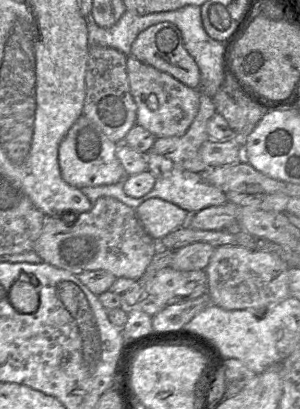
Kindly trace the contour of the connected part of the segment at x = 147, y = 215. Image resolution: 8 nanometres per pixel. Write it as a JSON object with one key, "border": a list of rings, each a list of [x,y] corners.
{"border":[[[160,198],[146,200],[138,206],[136,213],[146,232],[155,241],[160,241],[169,233],[186,225],[191,217],[186,210]]]}

